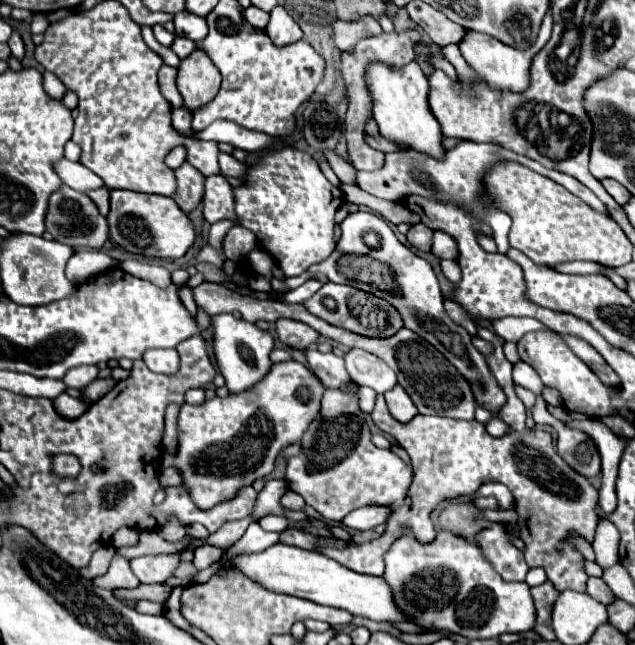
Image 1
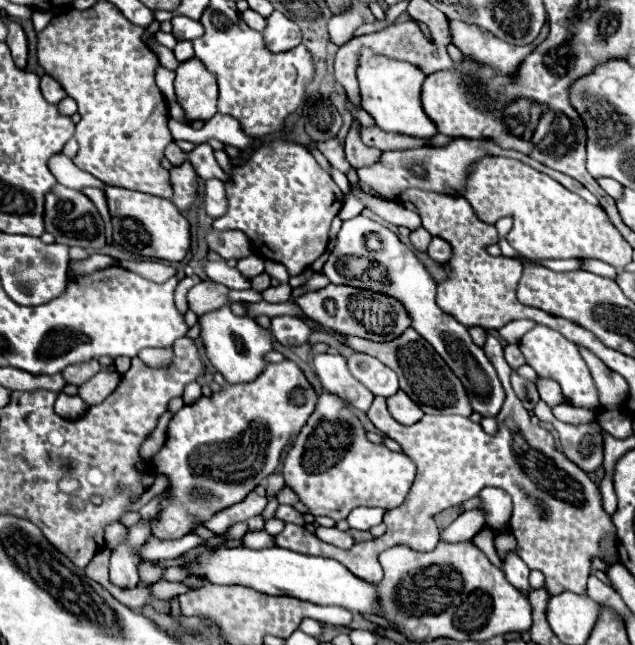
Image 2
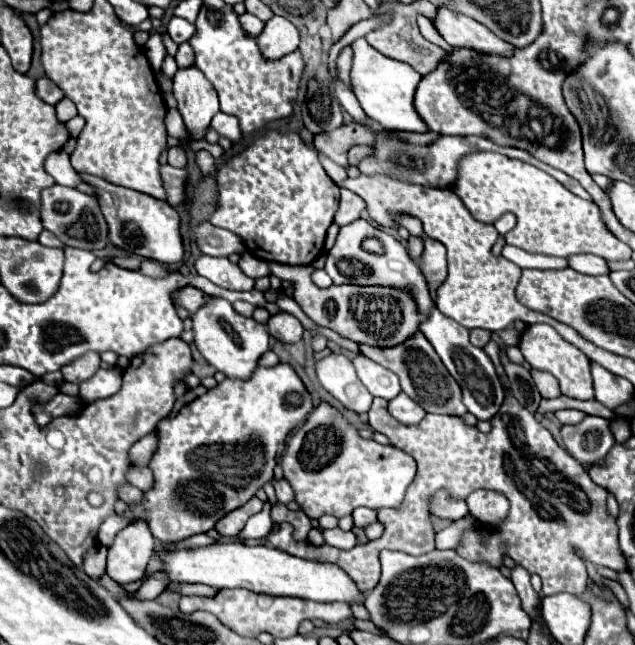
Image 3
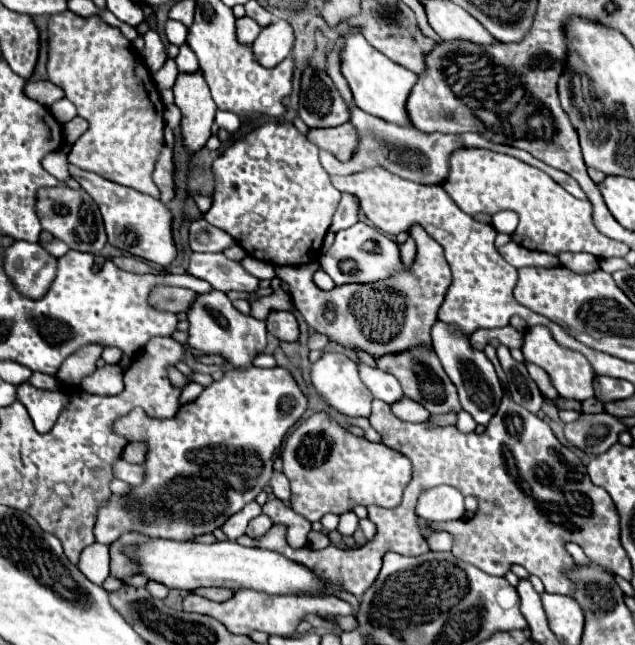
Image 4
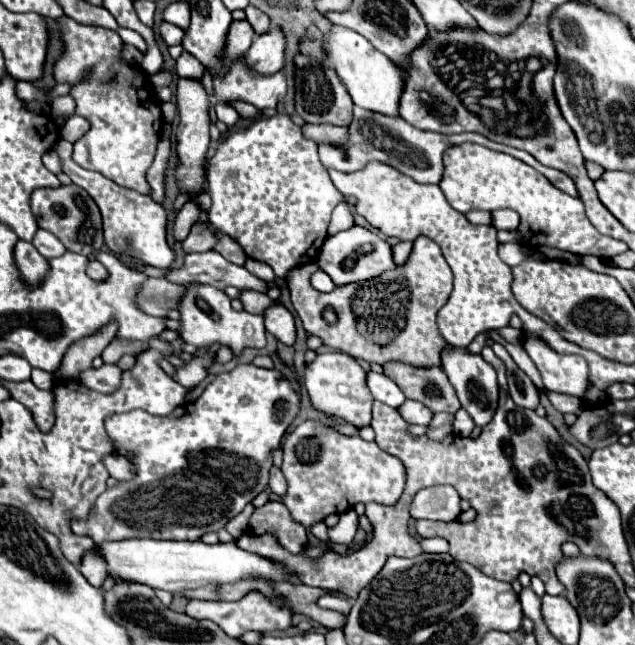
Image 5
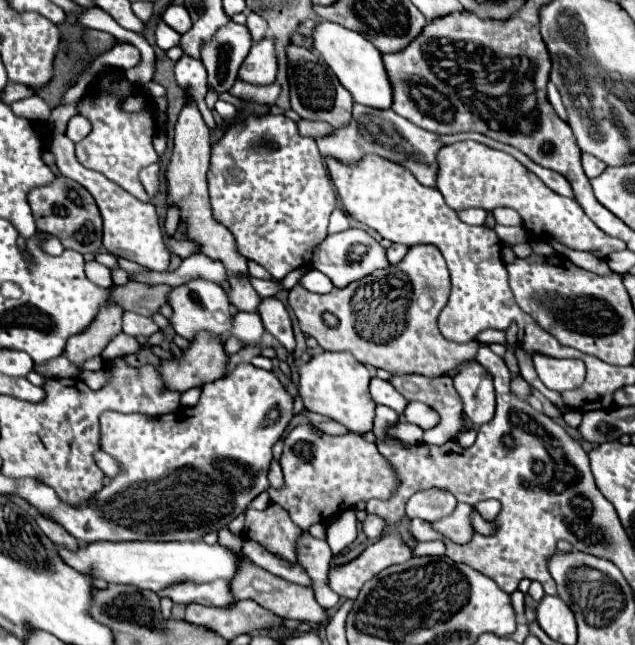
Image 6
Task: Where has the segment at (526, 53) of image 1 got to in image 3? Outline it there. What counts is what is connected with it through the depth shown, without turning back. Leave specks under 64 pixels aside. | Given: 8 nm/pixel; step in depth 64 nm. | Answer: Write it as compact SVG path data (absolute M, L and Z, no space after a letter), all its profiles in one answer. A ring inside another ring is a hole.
M446 6L436 10L432 24L450 46L468 46L468 48L474 48L480 52L502 54L502 56L508 56L514 50L512 44L500 40L486 26L480 26L470 16L452 12Z

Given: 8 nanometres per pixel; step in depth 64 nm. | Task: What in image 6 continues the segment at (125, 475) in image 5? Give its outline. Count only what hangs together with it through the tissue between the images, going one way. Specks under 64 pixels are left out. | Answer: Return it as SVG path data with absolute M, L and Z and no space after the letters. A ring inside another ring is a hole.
M102 450L94 456L94 460L96 460L96 466L98 466L108 478L114 478L114 476L120 472L118 462L116 462L112 456L108 456L106 452L102 452Z

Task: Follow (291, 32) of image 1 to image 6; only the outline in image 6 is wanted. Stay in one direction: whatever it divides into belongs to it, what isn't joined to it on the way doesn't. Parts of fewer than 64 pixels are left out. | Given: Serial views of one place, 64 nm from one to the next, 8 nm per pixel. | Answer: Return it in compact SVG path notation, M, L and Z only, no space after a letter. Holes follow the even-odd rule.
M264 38L256 44L252 44L250 54L246 56L238 78L248 84L272 84L276 80L276 52L274 52L274 40Z

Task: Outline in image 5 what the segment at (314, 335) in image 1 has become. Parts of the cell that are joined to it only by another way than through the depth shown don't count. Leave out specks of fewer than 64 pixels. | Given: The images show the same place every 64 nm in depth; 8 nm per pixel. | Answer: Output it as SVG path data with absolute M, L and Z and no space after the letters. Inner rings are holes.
M272 304L272 308L264 310L264 324L266 330L276 336L282 344L292 346L296 340L296 328L294 328L294 316L282 306Z

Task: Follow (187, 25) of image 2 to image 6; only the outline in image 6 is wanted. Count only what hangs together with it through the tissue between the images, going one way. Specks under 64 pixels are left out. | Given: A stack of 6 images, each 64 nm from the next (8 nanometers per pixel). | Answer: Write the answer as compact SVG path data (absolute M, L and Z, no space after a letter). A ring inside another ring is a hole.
M160 20L158 26L156 26L156 44L158 44L158 48L162 48L166 52L166 50L178 46L178 40L180 40L180 34Z

